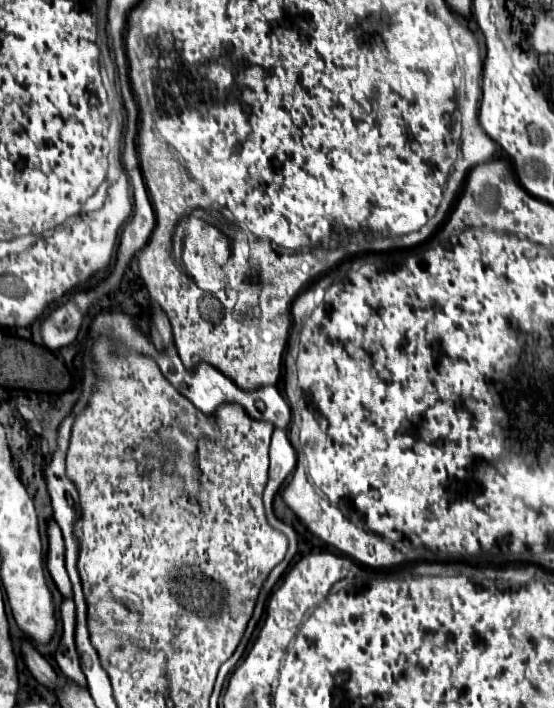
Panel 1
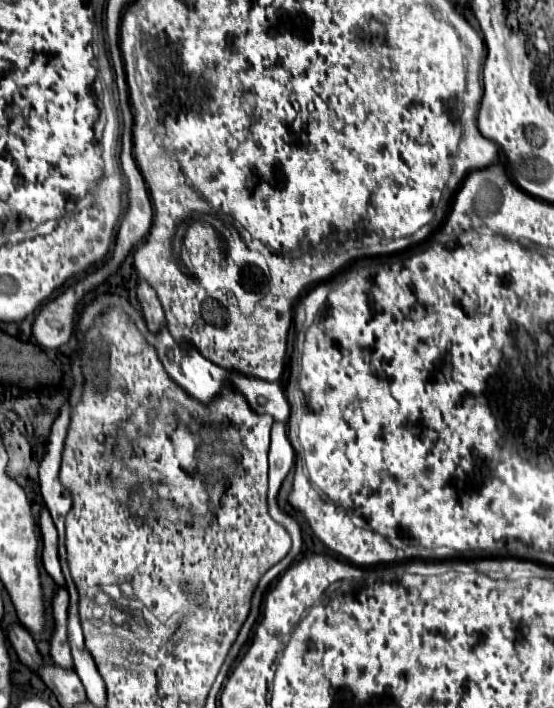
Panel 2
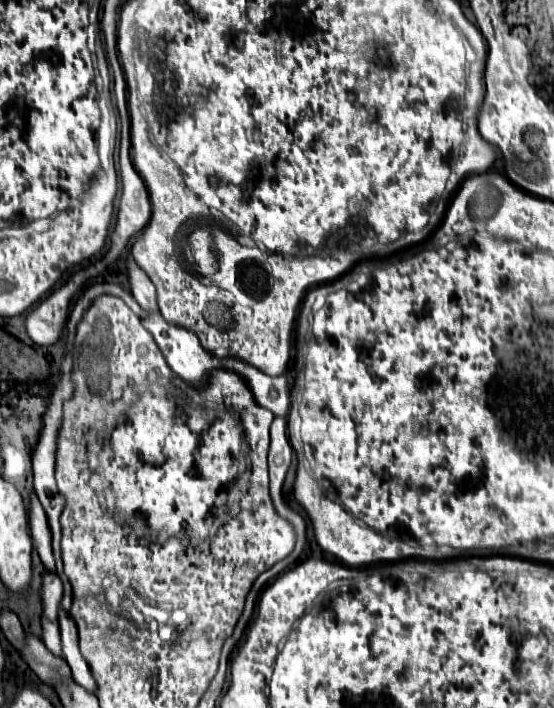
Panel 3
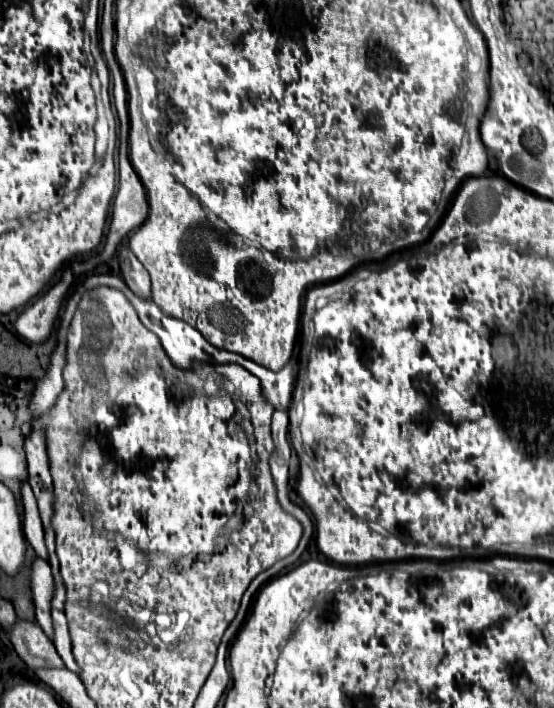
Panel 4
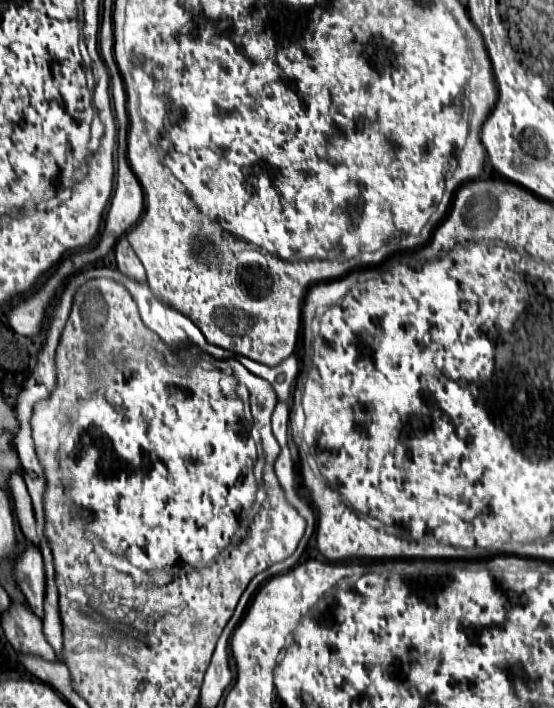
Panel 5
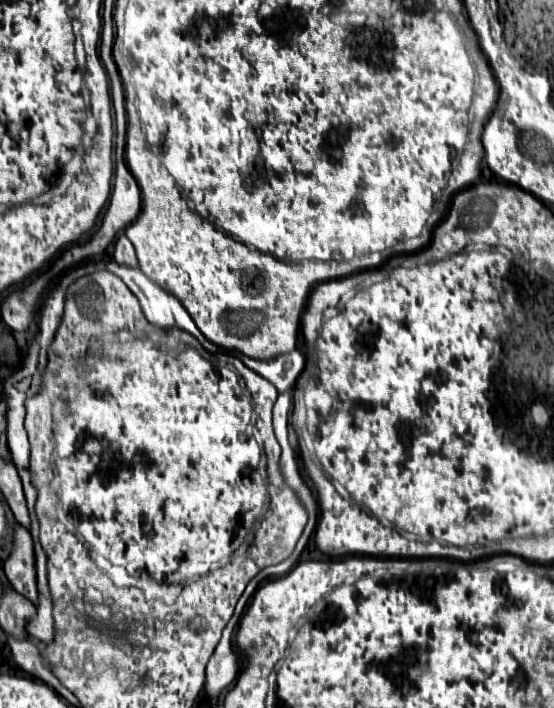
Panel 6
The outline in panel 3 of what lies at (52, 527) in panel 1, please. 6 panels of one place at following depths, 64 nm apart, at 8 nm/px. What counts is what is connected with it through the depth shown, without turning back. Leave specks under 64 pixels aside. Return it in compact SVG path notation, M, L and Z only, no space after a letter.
M30 492L28 500L30 500L30 536L34 542L34 548L38 550L42 564L54 572L54 556L50 546L50 528L46 522L46 514L34 492Z

